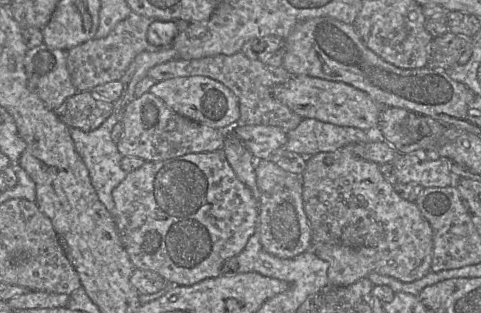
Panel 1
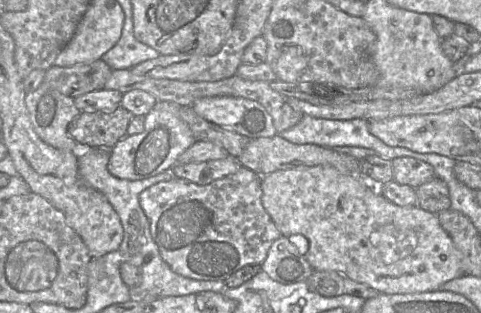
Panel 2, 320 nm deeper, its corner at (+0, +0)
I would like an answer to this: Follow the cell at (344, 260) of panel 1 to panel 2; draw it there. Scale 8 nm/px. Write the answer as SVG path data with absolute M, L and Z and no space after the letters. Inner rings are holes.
M326 165L313 167L298 167L279 170L262 178L262 205L283 236L302 235L308 239L309 250L305 254L308 263L314 271L336 271L346 277L368 285L382 294L408 294L440 290L440 287L454 278L463 276L462 255L455 247L449 234L442 228L437 214L416 206L398 206L386 199L379 191L378 184L363 181L359 175L348 175L336 168Z

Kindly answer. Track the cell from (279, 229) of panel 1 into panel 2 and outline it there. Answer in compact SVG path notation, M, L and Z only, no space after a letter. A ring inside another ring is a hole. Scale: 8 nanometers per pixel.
M283 235L274 241L260 266L270 278L282 284L306 281L314 272L305 256L291 242L290 236Z

